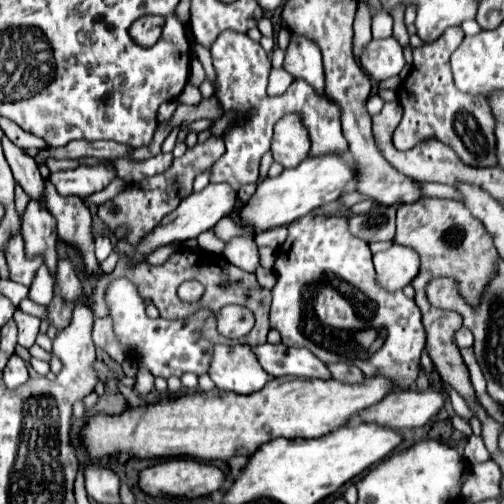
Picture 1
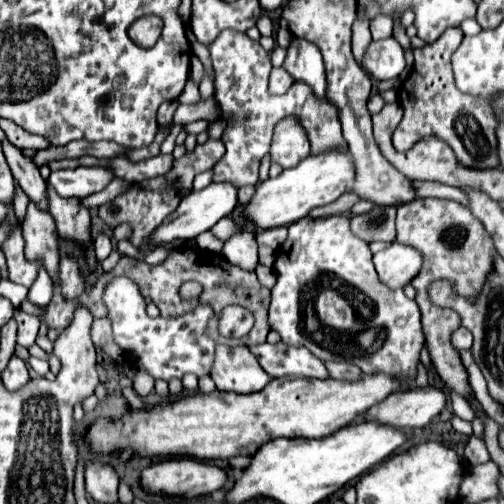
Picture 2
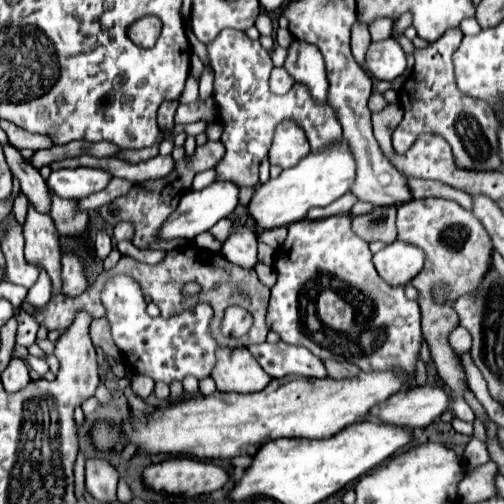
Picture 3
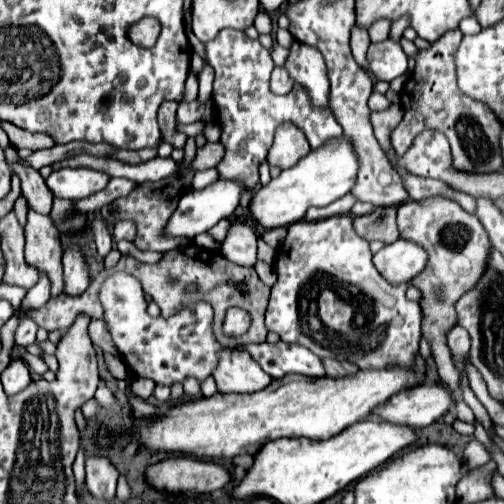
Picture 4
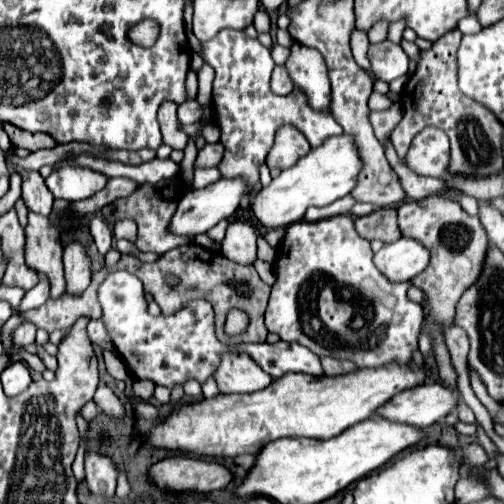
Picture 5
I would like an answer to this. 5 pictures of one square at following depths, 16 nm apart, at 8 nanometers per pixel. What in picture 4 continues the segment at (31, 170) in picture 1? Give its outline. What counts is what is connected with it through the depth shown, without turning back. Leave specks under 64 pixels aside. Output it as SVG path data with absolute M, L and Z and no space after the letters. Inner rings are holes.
M14 146L4 148L4 154L6 154L6 160L8 160L12 172L20 178L22 194L26 196L28 206L36 208L36 212L40 212L40 214L50 214L52 192L48 190L48 186L46 186L44 178L40 176L40 172L20 164L20 156L18 156L18 150Z

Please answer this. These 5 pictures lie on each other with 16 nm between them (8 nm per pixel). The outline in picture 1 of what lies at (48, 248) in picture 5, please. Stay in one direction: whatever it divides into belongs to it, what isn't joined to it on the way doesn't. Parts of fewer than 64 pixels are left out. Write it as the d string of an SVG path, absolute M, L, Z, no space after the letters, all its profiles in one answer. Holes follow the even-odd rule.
M30 200L22 216L22 238L26 242L28 256L44 254L48 270L56 270L56 220L52 220L46 208L40 208L36 200Z

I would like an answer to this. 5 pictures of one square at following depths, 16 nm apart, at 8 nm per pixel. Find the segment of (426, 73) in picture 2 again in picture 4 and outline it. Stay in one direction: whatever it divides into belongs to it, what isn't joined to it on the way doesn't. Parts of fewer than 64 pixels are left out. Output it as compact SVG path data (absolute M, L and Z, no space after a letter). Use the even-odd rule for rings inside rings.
M448 30L440 40L432 42L430 48L416 52L416 68L412 76L404 82L400 90L400 104L404 108L404 118L392 132L392 146L396 154L404 154L414 138L424 130L442 132L452 148L454 164L466 172L498 172L502 170L500 156L500 130L502 124L488 104L464 96L456 88L454 54L460 46L462 32Z

